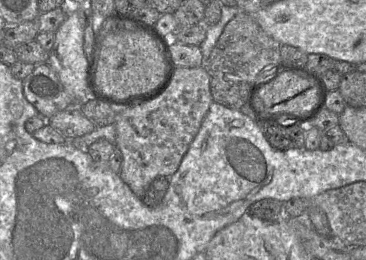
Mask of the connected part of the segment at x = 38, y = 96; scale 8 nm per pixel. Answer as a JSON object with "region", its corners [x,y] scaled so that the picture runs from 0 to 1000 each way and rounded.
{"region":[[[128,242],[98,250],[60,319],[68,377],[123,462],[199,404],[194,369]]]}

